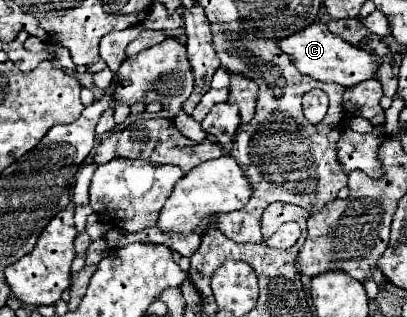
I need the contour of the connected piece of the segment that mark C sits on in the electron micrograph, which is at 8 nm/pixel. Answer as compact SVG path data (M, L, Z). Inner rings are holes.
M314 23L304 31L282 39L278 45L286 55L290 55L290 61L298 67L302 75L324 83L338 83L342 87L354 87L366 79L374 79L378 67L382 65L382 59L378 55L358 49L346 43L342 37L332 35L324 23Z

